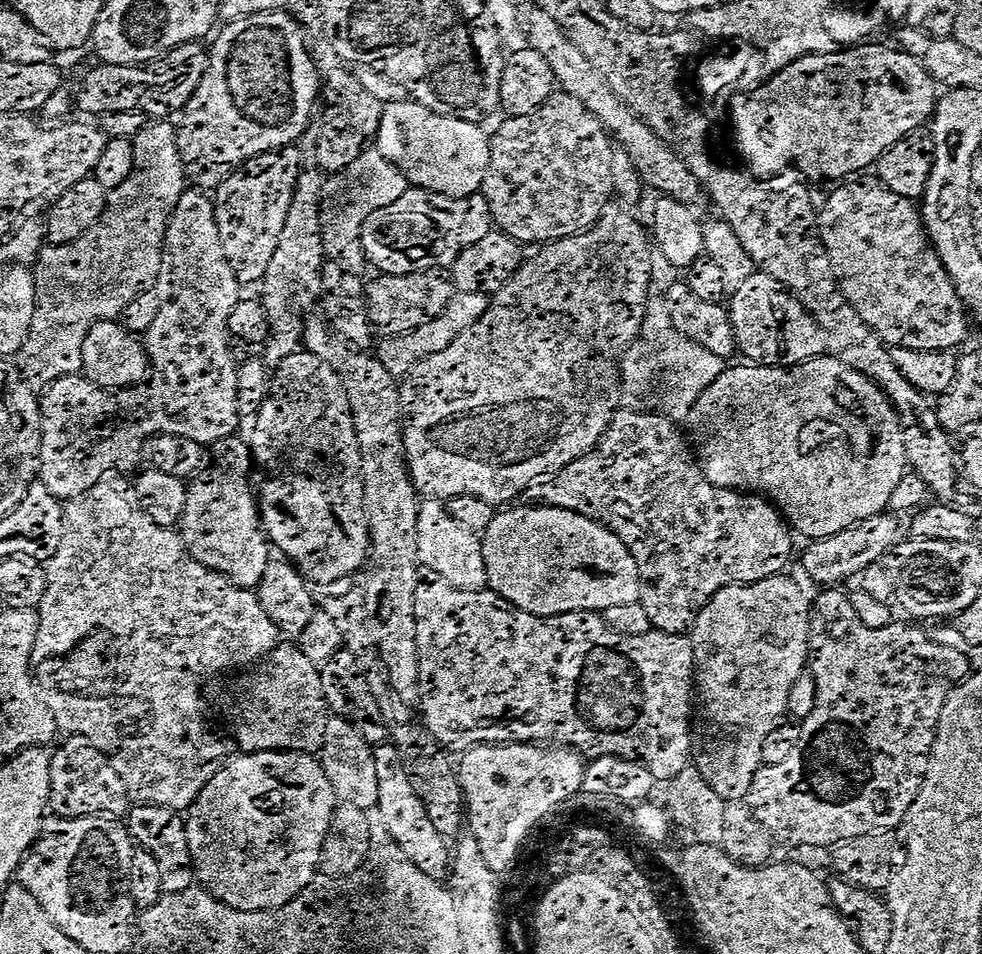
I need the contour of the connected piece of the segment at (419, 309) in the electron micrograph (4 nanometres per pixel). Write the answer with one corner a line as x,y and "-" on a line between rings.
451,267
418,270
414,274
401,276
385,275
380,279
384,280
367,285
367,312
375,327
390,336
422,330
438,322
458,298
456,273

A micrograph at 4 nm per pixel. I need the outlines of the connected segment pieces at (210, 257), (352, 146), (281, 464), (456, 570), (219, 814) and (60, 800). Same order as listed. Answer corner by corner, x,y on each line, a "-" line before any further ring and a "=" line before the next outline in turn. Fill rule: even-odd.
189,186
181,187
178,198
168,215
160,257
156,267
156,309
150,330
142,337
149,361
154,365
154,378
132,392
109,394
91,388
79,379
53,384
39,397
40,402
40,470
39,479
55,494
67,488
83,489
95,484
124,456
124,447
132,448
157,432
168,432
201,446
219,436
227,436
238,424
234,402
234,371
222,346
222,330
226,314
238,299
238,285
230,262
222,250
211,195
=
339,66
327,73
324,81
324,111
318,119
316,134
316,160
331,174
350,166
354,158
373,151
377,147
379,128
384,120
384,101
375,92
366,90
363,79
350,66
=
297,350
290,353
282,366
278,366
278,370
270,378
270,383
266,388
266,395
263,404
260,405
258,419
255,421
256,427
256,456
262,463
268,467
268,476
272,479
272,485
268,488
268,493
264,496
264,508
262,504
262,512
268,515
267,527
272,527
271,535
280,539
280,544
289,552
291,563
305,577
320,576
316,578
336,578
343,568
348,568
357,563
361,559
364,550
364,541
366,539
366,529
364,527
364,471
362,470
362,450
358,442
358,434
356,427
352,421
352,403
348,400
346,390
342,386
340,379
336,376
335,367
331,363
328,364
322,360
316,353
304,352
305,350
=
428,506
419,513
420,521
420,559
423,567
434,570
453,592
483,597
488,592
488,579
484,565
484,549
475,536
458,530
448,520
447,511
440,506
=
260,750
252,755
256,756
237,755
229,760
224,767
218,769
206,781
202,786
202,790
198,790
198,794
188,803
187,808
183,809
184,845
186,846
186,854
190,858
195,883
199,885
204,895
218,901
222,906
234,909
236,912
269,912
278,906
286,906
286,902
290,902
290,898
297,896
310,881
316,879
318,869
322,864
324,835
328,833
337,798
332,792
332,787
326,778
326,774
320,769
319,759
303,752
269,752
=
73,732
67,739
68,741
57,752
55,749
51,753
52,769
48,791
51,811
63,816
98,816
119,813
125,807
126,797
122,790
122,782
118,782
118,774
114,774
114,768
110,766
110,762
102,758
98,746
94,746
90,738

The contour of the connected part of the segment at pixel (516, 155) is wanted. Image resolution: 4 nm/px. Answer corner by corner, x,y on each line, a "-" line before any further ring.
554,90
534,110
530,110
521,116
509,116
501,119
502,122
497,126
496,133
491,133
490,136
490,162
482,185
482,195
492,215
492,223
499,231
506,233
517,242
525,242
524,240
532,240
531,242
553,240
559,236
568,236
571,232
582,230
604,209
604,203
610,199
611,192
608,191
614,188
614,177
610,170
610,161
608,161
608,151
604,141
605,133
600,132
600,124
592,117
592,112
591,107
578,102
569,92

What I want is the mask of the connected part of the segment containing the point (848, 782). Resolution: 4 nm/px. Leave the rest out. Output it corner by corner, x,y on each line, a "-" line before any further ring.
824,590
819,594
813,595
810,600
810,611
808,614
808,630
806,633
806,672
811,676
814,682
814,710
810,714
810,718
806,718
802,721
800,726
800,733
798,734
798,746
794,746
794,751
790,753
790,758
786,758
786,762
782,766
770,766
769,768
761,768
760,773
754,778
754,782
750,786
748,795
746,797
750,811
754,816
754,822
758,822
758,826
762,826
762,830
766,834
766,838
773,845
781,844
784,848
825,848
825,850
831,849
838,844
844,844
850,838
855,836
867,836
869,834
875,834
881,830
895,829
896,825
900,824
904,820
905,814
910,810
910,806
914,806
914,798
918,798
918,790
922,790
922,786
926,782
926,774
928,773
928,767
932,761
932,749
936,747
936,731
940,725
940,715
944,712
944,705
948,703
952,698
954,686
961,683
964,672
964,652
947,636
944,632
939,632
937,625
932,622
925,622
923,620
917,620
915,618
909,619
908,624
899,624
899,622
893,622
885,626
884,629
870,629
866,622
863,622
854,614
852,610
852,604
847,600
845,593
840,590

